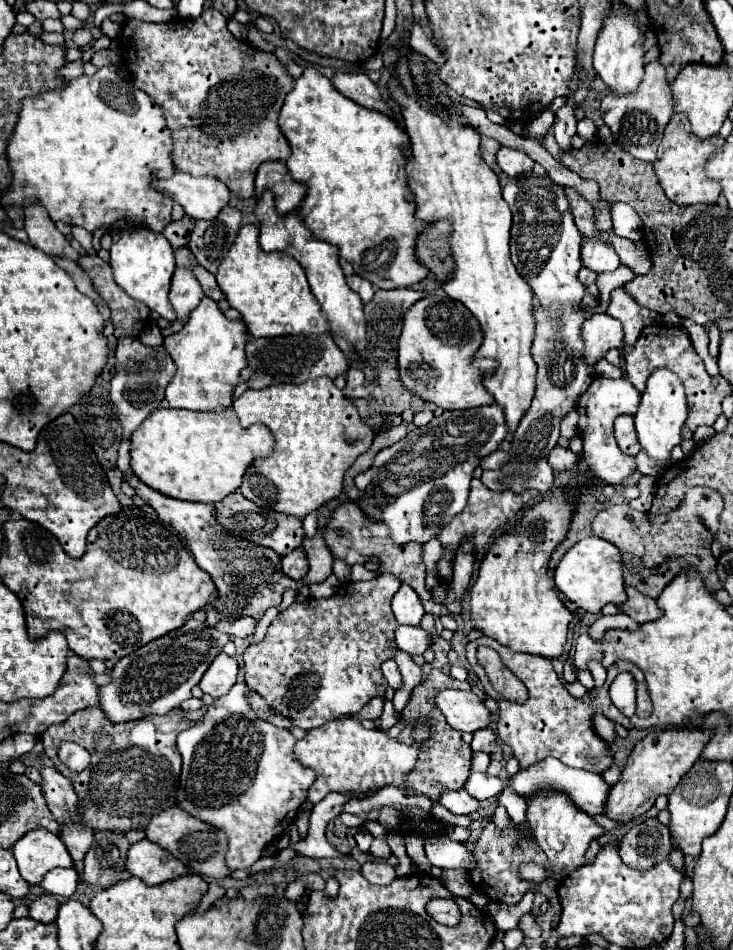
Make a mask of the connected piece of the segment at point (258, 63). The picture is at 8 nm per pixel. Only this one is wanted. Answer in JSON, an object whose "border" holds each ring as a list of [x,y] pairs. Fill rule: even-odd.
{"border":[[[205,9],[197,19],[173,17],[167,23],[129,19],[117,37],[117,47],[133,77],[133,85],[145,91],[153,103],[163,109],[165,123],[173,139],[171,159],[175,169],[191,175],[217,177],[233,195],[249,199],[253,197],[257,167],[265,161],[289,159],[291,149],[287,139],[281,135],[277,117],[283,99],[291,89],[293,77],[285,73],[275,53],[263,53],[249,43],[235,39],[227,29],[227,17],[223,13]]]}

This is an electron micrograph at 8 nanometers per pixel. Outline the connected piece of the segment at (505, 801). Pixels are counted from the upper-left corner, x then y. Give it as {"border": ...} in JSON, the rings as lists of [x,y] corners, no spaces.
{"border":[[[505,789],[505,791],[499,795],[499,799],[495,801],[491,810],[494,811],[497,805],[503,805],[513,821],[517,821],[517,823],[525,821],[525,815],[527,815],[527,801],[525,801],[523,797],[519,797],[519,795],[515,795],[513,791]]]}

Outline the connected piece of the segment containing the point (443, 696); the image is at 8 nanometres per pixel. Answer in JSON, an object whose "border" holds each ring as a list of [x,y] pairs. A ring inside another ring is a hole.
{"border":[[[443,689],[435,695],[435,705],[443,713],[447,723],[457,731],[473,733],[487,727],[491,721],[491,713],[471,691]]]}

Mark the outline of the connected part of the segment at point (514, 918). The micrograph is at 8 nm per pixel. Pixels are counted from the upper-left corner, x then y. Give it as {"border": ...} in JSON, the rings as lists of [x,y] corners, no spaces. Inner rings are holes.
{"border":[[[529,891],[529,893],[521,899],[521,903],[517,903],[515,907],[507,907],[507,905],[503,905],[503,903],[497,903],[497,901],[491,903],[491,905],[489,905],[489,913],[491,913],[497,929],[501,929],[503,933],[509,931],[509,929],[515,929],[519,917],[531,909],[533,897],[535,897],[535,893]]]}

